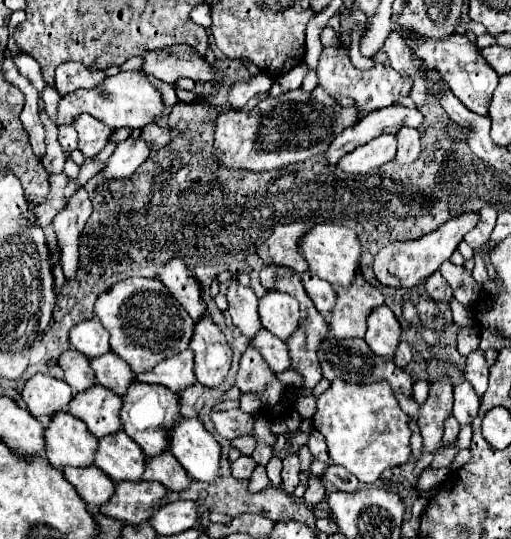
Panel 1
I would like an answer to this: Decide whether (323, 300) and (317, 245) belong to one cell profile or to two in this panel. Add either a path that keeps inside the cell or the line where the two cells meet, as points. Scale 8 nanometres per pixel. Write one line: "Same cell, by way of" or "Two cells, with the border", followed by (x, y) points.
Two cells, with the border (307, 269), (316, 276), (322, 277), (322, 280), (327, 280), (335, 287)

